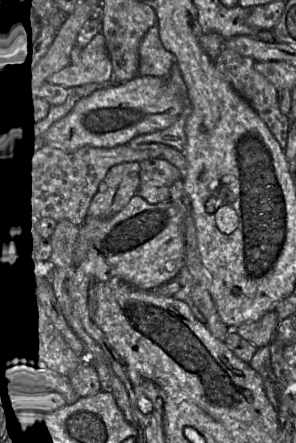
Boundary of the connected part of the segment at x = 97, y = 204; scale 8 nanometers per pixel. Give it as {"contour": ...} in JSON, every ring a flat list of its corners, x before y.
{"contour":[[127,162,111,167,100,182,87,217,107,219,119,212,136,195,140,165]]}

